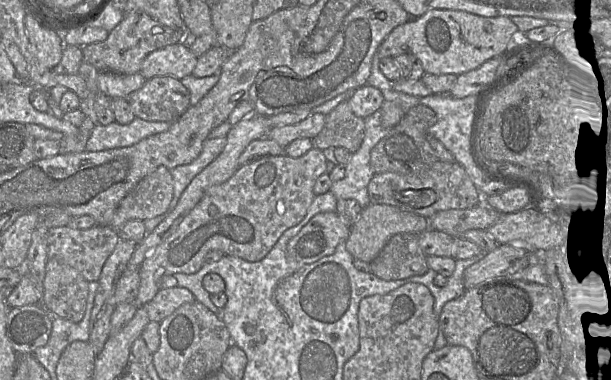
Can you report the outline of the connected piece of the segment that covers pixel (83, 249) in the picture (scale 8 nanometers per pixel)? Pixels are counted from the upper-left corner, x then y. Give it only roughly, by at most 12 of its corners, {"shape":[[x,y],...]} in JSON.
{"shape":[[110,226],[54,227],[47,257],[98,282],[118,241]]}

